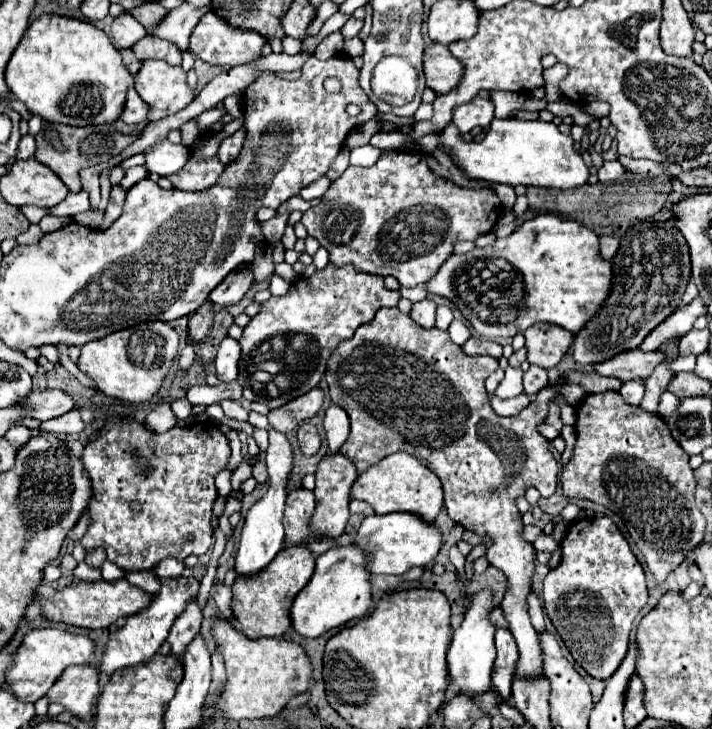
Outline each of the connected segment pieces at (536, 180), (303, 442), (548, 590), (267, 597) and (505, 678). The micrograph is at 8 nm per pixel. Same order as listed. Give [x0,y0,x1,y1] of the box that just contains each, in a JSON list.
[[441,120,589,188],[297,422,321,456],[543,516,647,680],[233,544,315,638],[493,628,519,700]]

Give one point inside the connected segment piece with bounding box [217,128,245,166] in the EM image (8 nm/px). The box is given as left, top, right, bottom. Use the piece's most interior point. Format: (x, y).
(230, 147)

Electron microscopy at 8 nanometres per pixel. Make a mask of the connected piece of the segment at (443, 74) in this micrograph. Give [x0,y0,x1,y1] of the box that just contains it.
[423,44,463,94]

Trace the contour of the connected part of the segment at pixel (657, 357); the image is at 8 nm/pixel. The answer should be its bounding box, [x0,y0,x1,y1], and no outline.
[593,350,661,382]

